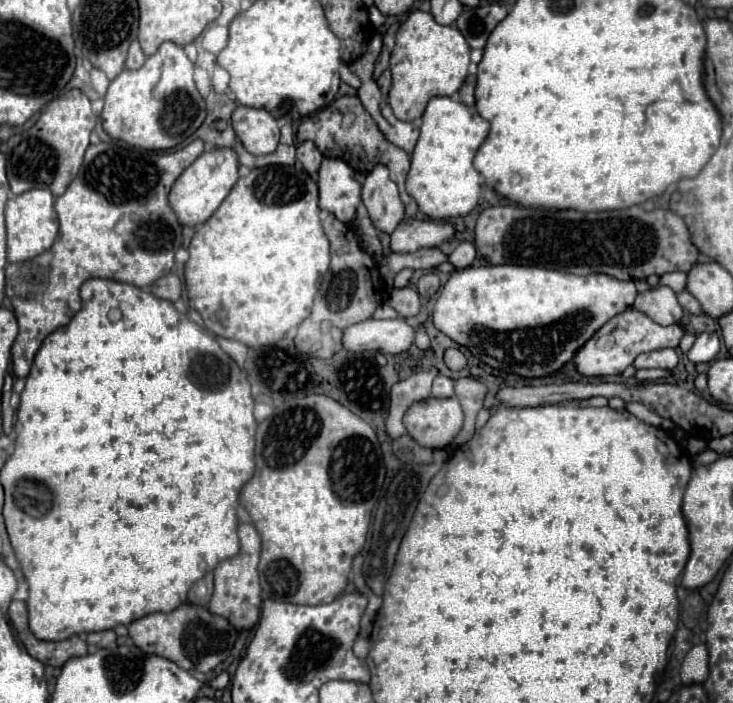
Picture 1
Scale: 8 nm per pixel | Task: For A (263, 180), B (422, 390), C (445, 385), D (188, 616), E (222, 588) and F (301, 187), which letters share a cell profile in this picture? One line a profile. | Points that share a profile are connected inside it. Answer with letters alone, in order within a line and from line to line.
A F
B
C
D
E

